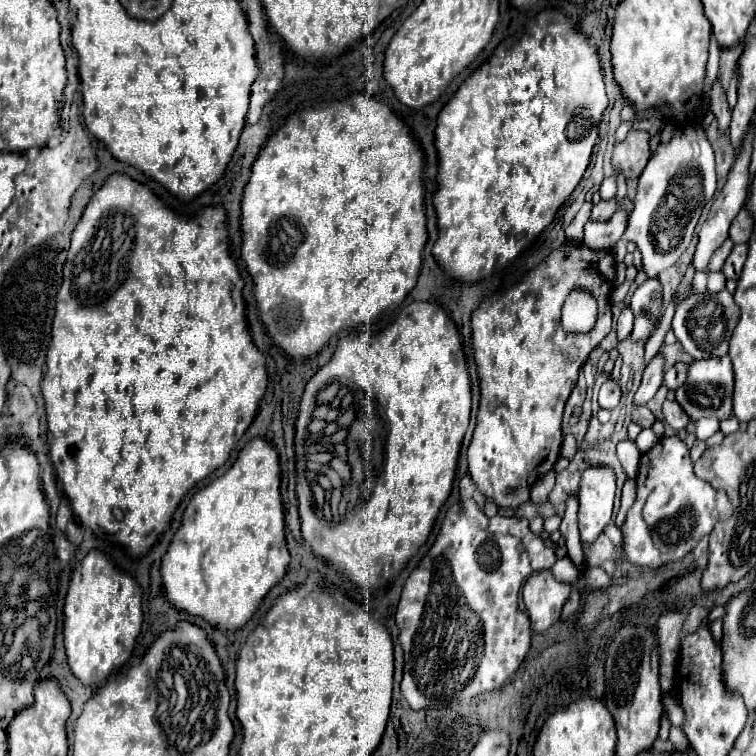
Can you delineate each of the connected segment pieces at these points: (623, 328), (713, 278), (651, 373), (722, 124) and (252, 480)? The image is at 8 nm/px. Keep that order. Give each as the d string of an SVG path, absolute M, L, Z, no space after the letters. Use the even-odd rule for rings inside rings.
M623 308L617 320L617 336L619 340L625 340L633 330L633 312L629 308Z
M711 272L709 280L707 280L707 292L709 294L717 294L725 288L725 276L721 276L721 272Z
M657 354L645 368L643 372L643 378L641 378L641 386L635 394L635 402L633 404L645 404L649 402L655 392L659 390L661 382L663 382L663 366L665 366L665 356L663 354Z
M719 82L713 84L713 90L709 94L711 98L711 106L709 110L715 114L717 124L719 124L719 134L725 134L729 130L729 122L731 122L731 110L727 106L727 98L725 98L725 90L719 86Z
M253 438L221 478L191 498L183 514L183 522L169 544L161 566L163 590L175 608L181 608L193 616L201 616L221 630L235 630L249 622L263 596L283 578L289 564L279 476L281 470L275 446L265 438Z

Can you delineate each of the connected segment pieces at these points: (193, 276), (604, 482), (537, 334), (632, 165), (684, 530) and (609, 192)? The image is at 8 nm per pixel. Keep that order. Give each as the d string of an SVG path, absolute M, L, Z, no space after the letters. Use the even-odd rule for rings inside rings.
M111 174L105 184L91 196L71 236L71 248L63 268L63 284L55 306L51 344L47 350L47 372L41 384L47 426L49 434L53 436L53 440L49 440L49 454L75 518L93 532L101 530L117 536L117 540L129 550L131 556L143 556L165 532L177 504L193 488L193 484L207 478L221 464L225 464L235 446L235 436L243 436L251 426L259 400L267 388L265 356L253 344L247 328L243 302L245 282L229 254L229 244L227 214L223 206L201 208L191 218L179 216L177 212L169 210L147 184L141 184L125 174ZM117 510L121 512L121 518L117 518Z
M607 464L589 466L581 474L581 488L579 488L581 542L591 544L609 524L613 514L613 498L615 498L613 468Z
M565 242L553 250L539 266L527 272L520 282L505 292L485 296L481 304L471 314L473 330L473 354L481 380L481 402L477 426L467 450L469 474L475 486L497 506L519 506L529 500L531 484L549 472L559 458L559 448L563 442L561 416L563 406L577 382L581 364L587 360L593 348L609 334L611 330L611 306L609 296L615 282L615 254L611 250L591 250L583 242ZM583 286L587 288L597 304L599 316L595 328L587 336L569 336L561 330L561 306L567 294Z
M631 130L625 142L617 144L613 150L613 168L621 170L625 178L639 178L649 162L649 134Z
M679 436L661 438L641 456L637 474L637 500L629 508L621 526L623 548L633 564L659 568L667 562L681 560L701 538L709 536L717 522L733 516L733 506L723 490L713 490L693 474L689 448Z
M615 176L605 178L603 184L601 184L601 188L599 188L601 200L611 200L611 198L615 198L615 190L617 190L617 186L615 186Z

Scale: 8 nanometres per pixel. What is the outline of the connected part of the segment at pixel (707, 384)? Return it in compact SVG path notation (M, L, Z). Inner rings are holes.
M729 356L723 358L709 358L709 360L697 360L689 364L689 378L685 386L681 386L677 392L677 402L685 410L685 414L691 420L699 418L719 418L725 420L731 416L731 404L733 404L733 370Z

